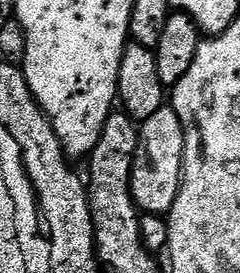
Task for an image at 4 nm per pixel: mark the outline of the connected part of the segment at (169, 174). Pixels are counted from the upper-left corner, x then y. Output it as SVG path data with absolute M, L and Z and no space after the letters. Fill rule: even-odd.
M173 107L155 111L138 130L138 146L130 172L130 194L146 215L166 215L176 203L182 186L182 160L186 154L186 132Z

